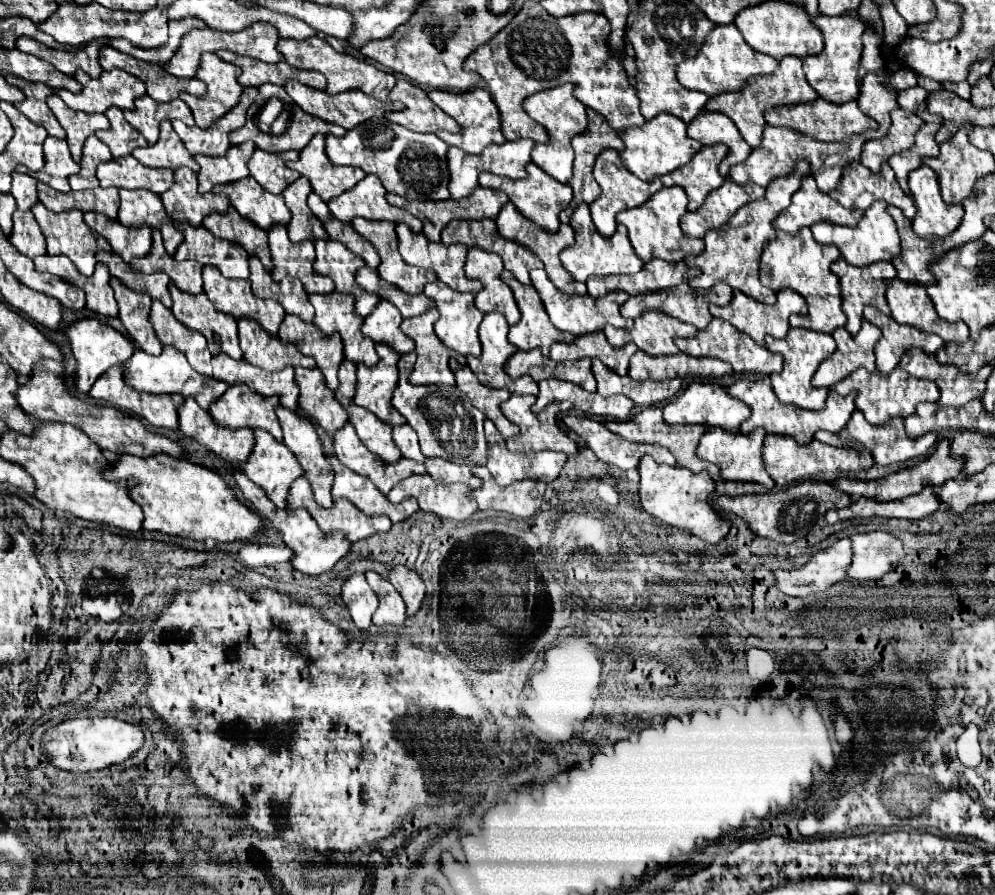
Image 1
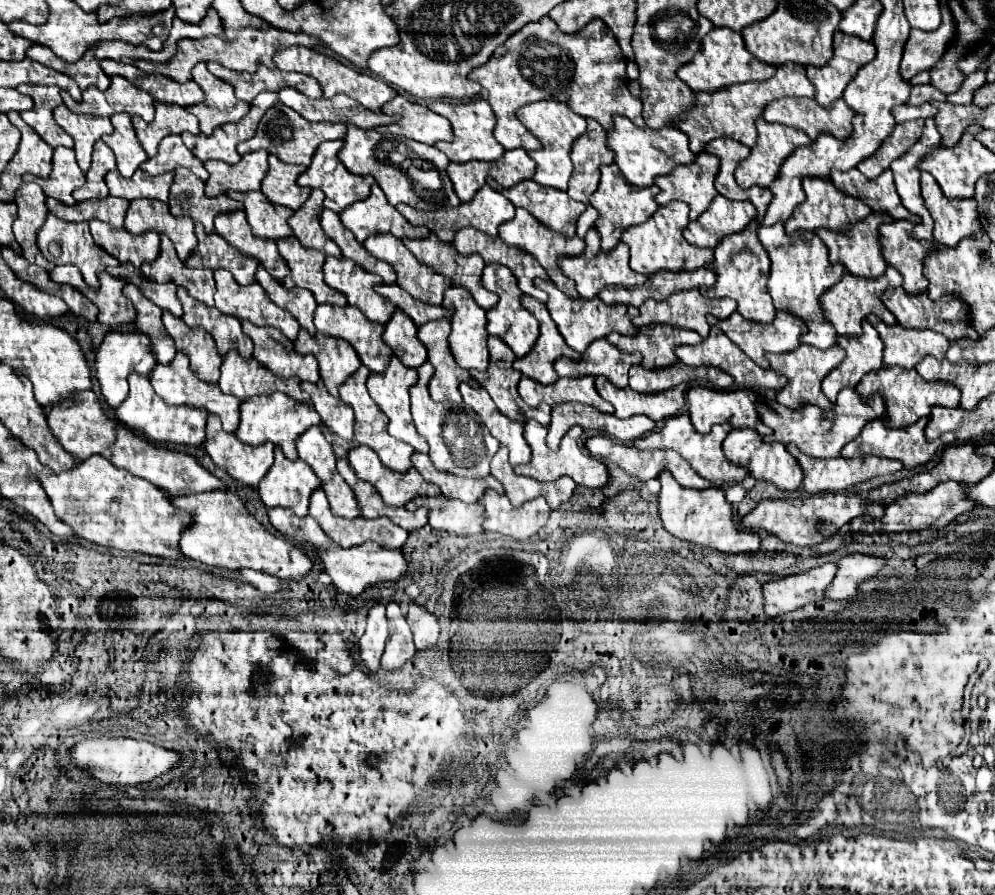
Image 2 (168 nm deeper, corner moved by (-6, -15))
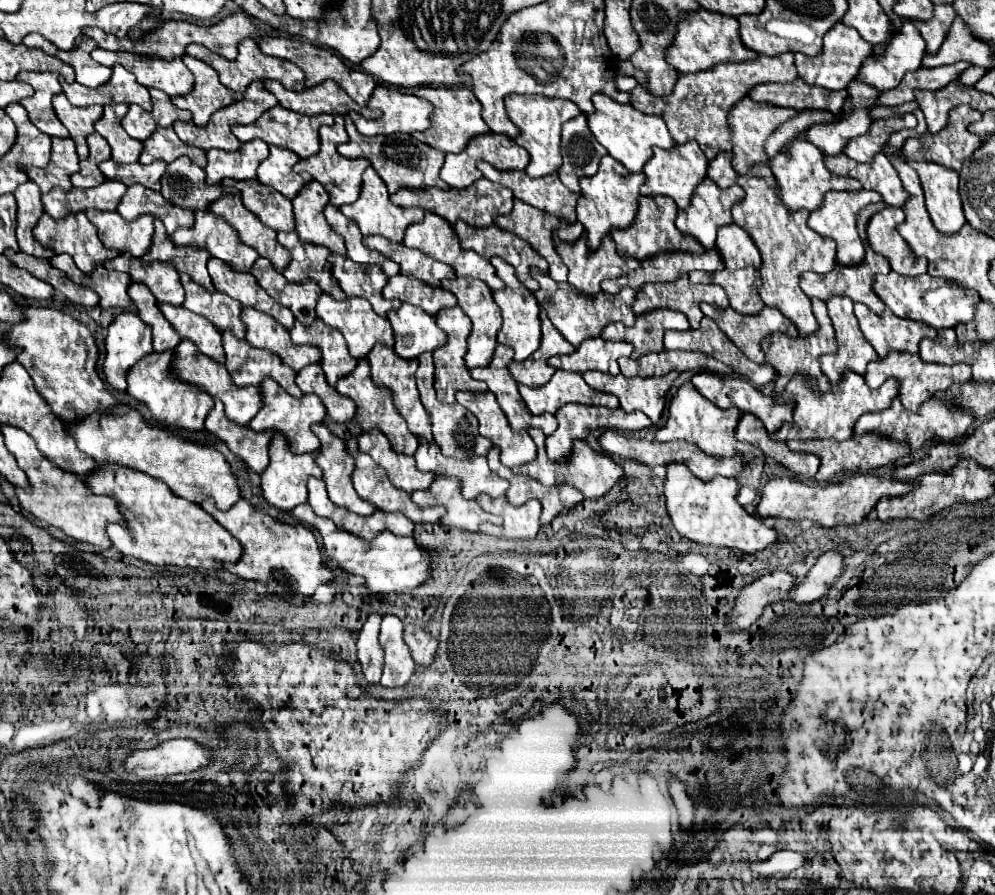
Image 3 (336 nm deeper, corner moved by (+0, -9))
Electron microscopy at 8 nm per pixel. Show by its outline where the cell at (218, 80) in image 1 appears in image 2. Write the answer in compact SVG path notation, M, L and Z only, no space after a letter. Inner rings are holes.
M204 62L194 66L192 78L204 90L206 100L202 104L188 106L186 110L198 118L202 134L210 136L214 128L230 122L238 122L248 114L250 106L236 98L234 88L230 88L230 84L226 84L224 80L218 80L212 72L208 72Z

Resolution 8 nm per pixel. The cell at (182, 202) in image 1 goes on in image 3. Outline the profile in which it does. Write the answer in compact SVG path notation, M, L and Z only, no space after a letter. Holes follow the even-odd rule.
M180 156L170 162L162 178L162 190L168 202L188 208L188 210L206 210L208 204L226 194L238 194L236 188L226 188L222 184L206 184L206 172L194 164L188 156Z

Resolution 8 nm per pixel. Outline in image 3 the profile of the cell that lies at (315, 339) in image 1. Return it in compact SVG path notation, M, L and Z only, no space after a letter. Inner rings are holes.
M296 320L290 336L294 344L316 344L322 350L320 364L330 386L336 386L336 382L350 374L358 364L358 360L350 356L344 336L338 330L326 326L322 320L314 320L310 326L304 326Z

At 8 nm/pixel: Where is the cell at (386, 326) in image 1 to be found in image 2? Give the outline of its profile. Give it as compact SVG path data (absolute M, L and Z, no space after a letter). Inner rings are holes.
M394 312L390 322L384 326L384 342L392 348L392 352L402 360L404 366L418 368L426 360L426 348L420 344L416 336L414 322L404 312Z

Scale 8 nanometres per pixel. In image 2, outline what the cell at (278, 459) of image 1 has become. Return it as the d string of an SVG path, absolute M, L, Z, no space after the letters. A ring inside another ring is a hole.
M276 446L274 464L262 478L258 492L262 502L270 506L290 508L296 516L308 514L310 494L320 486L318 476L302 460L288 460Z

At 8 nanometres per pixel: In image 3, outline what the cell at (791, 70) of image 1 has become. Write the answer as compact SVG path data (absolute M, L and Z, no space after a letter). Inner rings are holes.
M788 52L788 54L780 54L776 58L772 56L758 56L754 62L728 62L728 64L720 64L720 66L714 66L712 70L704 70L700 74L680 74L678 76L678 82L676 82L676 88L672 90L672 94L668 96L654 96L650 94L648 90L642 90L640 86L636 90L630 92L630 104L634 108L638 108L640 112L644 114L656 114L660 116L666 124L668 124L668 130L674 138L676 144L684 144L688 140L696 140L702 148L702 152L706 154L708 162L712 162L716 158L718 152L730 152L732 146L730 146L730 128L728 128L728 112L730 108L734 106L736 100L744 98L748 94L748 90L756 84L762 84L762 82L790 82L798 76L796 72L796 66L794 66L794 54Z

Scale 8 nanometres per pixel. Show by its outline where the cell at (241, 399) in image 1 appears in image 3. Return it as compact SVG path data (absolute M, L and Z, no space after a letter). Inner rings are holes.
M270 378L264 380L260 384L260 388L262 388L262 398L264 398L264 408L260 410L260 414L256 414L256 418L250 422L250 426L258 432L264 432L264 430L270 430L270 428L284 432L288 442L290 442L290 450L294 454L316 452L320 448L320 440L312 432L312 424L318 424L326 418L326 408L322 404L322 400L314 394L304 394L302 398L294 398L278 382L274 382Z

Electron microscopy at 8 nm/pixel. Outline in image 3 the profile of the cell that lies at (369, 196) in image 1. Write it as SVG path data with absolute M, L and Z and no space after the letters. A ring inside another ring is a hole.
M368 166L362 174L362 190L360 190L360 198L352 204L344 204L340 206L340 212L346 216L346 218L352 218L364 236L372 236L372 234L380 234L392 242L402 242L404 238L404 232L410 224L414 222L420 222L424 218L424 210L414 206L414 208L400 208L400 206L394 206L390 200L388 200L388 190L386 190L386 184L384 180L376 174L376 170L372 166Z

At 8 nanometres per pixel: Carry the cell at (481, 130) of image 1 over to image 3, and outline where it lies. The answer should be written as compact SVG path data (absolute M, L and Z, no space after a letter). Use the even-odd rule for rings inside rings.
M420 86L416 90L410 90L412 94L426 98L432 102L434 110L432 110L432 118L430 118L430 126L424 132L414 132L412 136L440 152L460 152L464 150L466 142L470 142L474 136L478 134L486 134L490 128L486 126L486 122L480 116L480 102L478 98L472 94L470 88L432 88L432 86Z

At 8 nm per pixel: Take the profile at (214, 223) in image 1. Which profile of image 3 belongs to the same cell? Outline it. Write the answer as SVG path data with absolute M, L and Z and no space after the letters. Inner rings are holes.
M228 194L228 196L218 198L216 202L212 202L212 206L208 206L208 210L228 220L236 228L244 244L256 248L260 256L266 256L268 260L272 260L276 270L284 272L284 268L290 262L290 252L276 240L276 230L262 224L260 218L256 218L256 214L246 210L238 194L236 196Z

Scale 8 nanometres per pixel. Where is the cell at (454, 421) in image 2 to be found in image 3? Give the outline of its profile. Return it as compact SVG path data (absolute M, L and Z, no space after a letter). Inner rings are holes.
M430 352L422 354L418 358L418 362L420 362L420 366L418 366L418 372L416 372L416 382L418 382L418 390L420 390L420 400L422 400L424 408L428 410L428 414L432 418L434 440L442 448L442 454L458 458L458 460L468 460L468 458L474 458L474 456L486 456L488 450L492 448L492 442L488 442L486 438L480 436L476 416L472 412L468 412L468 410L464 410L464 406L460 406L460 404L438 402L436 390L434 390L434 362L432 362L432 354Z

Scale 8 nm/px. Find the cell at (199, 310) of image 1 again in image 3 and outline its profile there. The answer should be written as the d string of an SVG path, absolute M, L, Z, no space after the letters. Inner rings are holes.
M180 272L180 282L186 290L184 306L188 310L208 318L220 332L230 330L238 338L244 338L246 324L240 318L240 314L242 314L240 302L236 302L234 298L230 298L226 294L204 290L200 284L192 282L192 278L188 278L188 274L184 274L184 272Z

